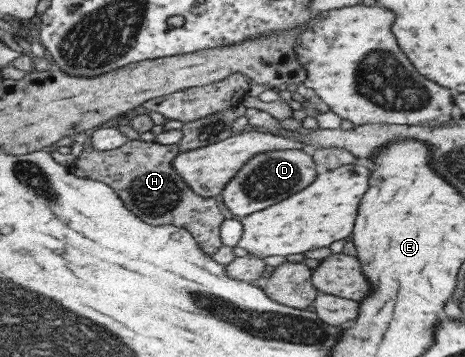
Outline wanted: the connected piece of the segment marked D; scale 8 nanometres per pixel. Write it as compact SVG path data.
M303 149L271 150L253 156L244 169L229 182L222 193L224 205L238 219L245 219L257 211L267 209L275 203L299 193L315 177L315 163Z

